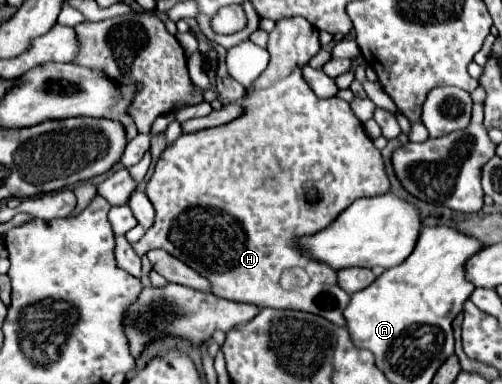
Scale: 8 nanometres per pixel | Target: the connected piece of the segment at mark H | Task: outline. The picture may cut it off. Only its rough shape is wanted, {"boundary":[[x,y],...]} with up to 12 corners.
{"boundary":[[304,18],[224,126],[156,162],[164,248],[212,294],[346,326],[300,252],[386,194],[350,104],[320,100]]}

